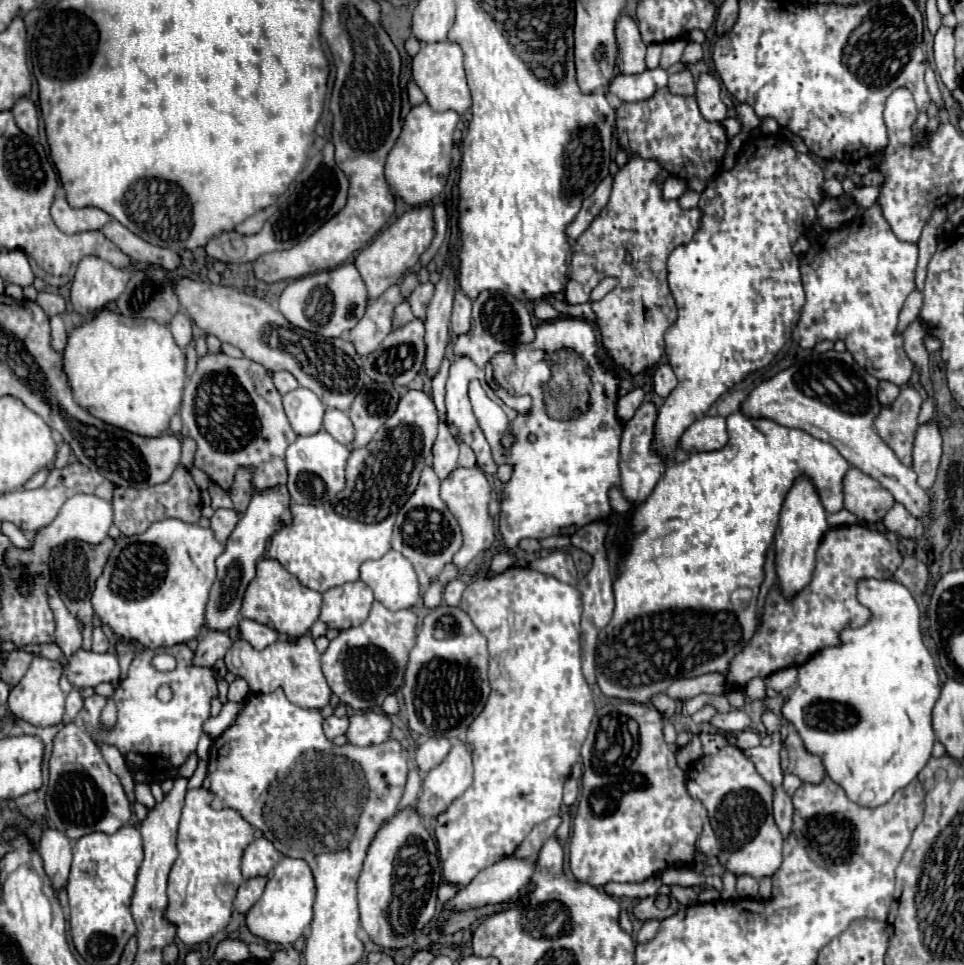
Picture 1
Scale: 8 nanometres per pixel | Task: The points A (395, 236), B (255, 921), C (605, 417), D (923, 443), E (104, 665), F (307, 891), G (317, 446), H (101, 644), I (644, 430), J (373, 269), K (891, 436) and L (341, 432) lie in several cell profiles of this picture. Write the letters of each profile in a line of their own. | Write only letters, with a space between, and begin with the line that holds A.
A J
B F
C
D
E
G
H
I
K
L

